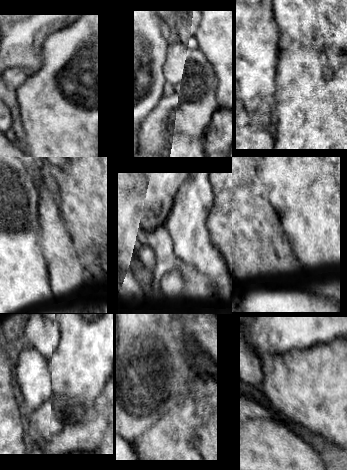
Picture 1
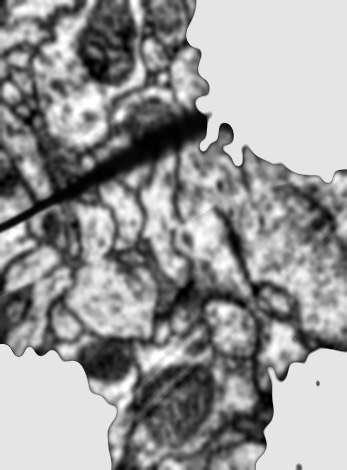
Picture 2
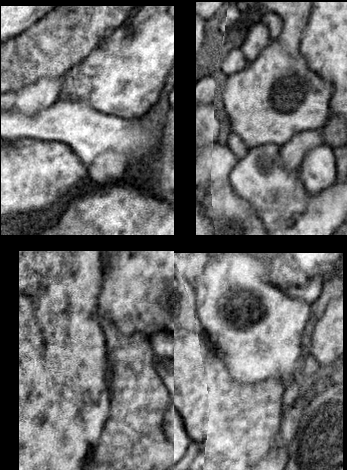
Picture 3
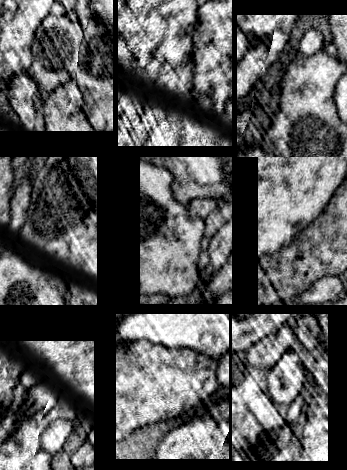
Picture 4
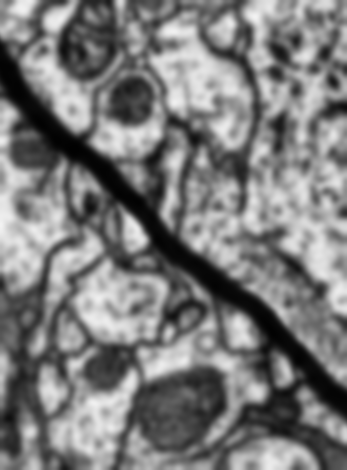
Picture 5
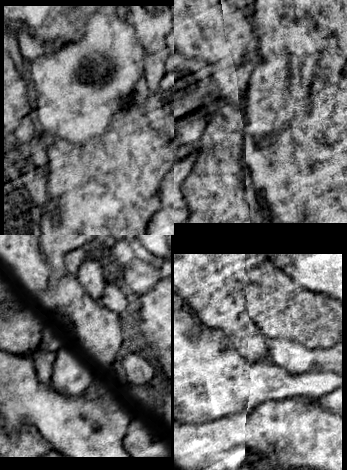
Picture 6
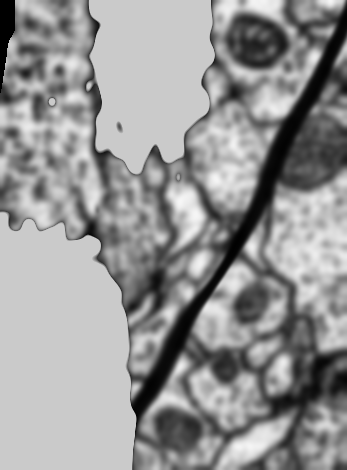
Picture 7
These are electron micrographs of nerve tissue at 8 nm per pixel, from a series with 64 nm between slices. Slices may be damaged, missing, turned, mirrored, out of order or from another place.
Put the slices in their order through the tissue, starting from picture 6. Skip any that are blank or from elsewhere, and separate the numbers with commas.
6, 3, 7, 4, 1, 5, 2

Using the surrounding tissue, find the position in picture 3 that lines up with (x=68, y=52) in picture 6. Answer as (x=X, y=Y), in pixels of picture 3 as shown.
(x=272, y=294)

